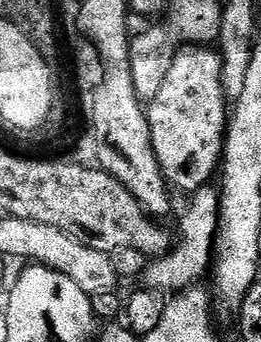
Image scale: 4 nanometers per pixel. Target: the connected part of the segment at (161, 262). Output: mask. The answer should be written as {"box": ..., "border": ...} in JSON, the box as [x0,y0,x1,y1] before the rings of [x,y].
{"box":[144,186,219,290],"border":[[[203,186],[189,197],[190,205],[182,212],[182,217],[178,220],[178,236],[173,241],[172,247],[165,256],[159,256],[151,259],[147,263],[144,273],[144,280],[149,287],[155,290],[167,290],[166,288],[174,288],[173,290],[185,290],[191,286],[197,285],[202,275],[209,273],[212,268],[212,257],[214,254],[214,236],[218,233],[218,198],[219,193],[214,192],[210,186]]]}

